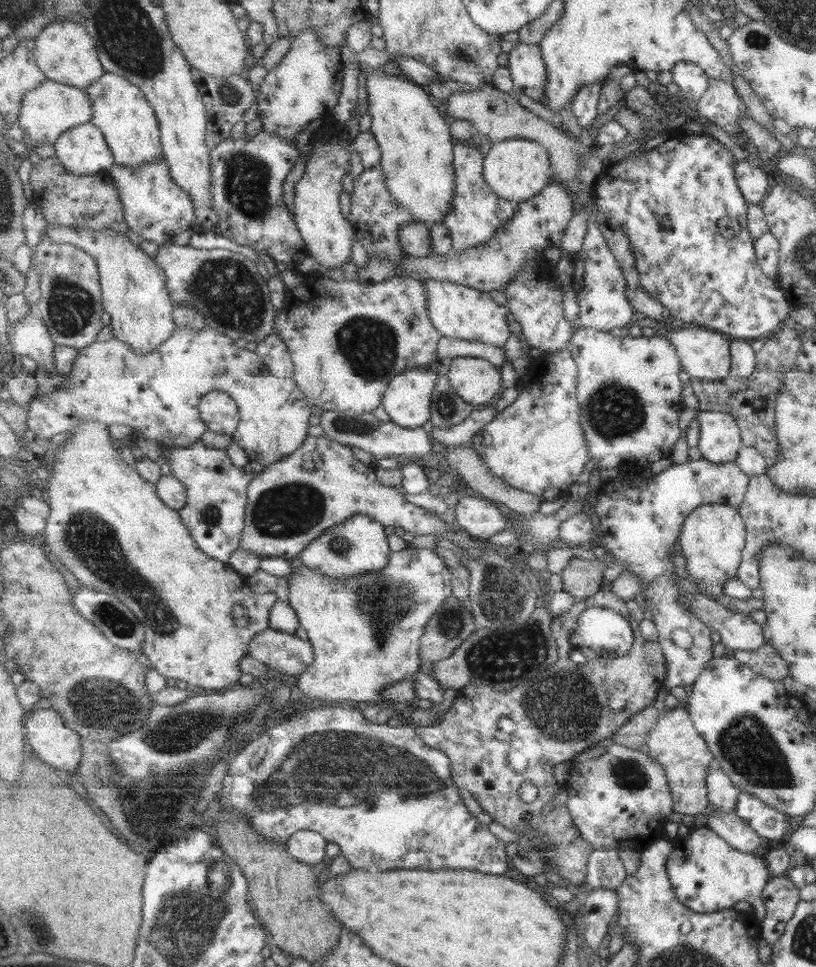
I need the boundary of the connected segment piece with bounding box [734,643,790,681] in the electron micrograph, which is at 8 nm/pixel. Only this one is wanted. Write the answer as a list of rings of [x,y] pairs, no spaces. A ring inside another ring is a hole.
[[[768,643],[760,646],[757,650],[738,650],[735,652],[734,658],[770,680],[781,681],[784,677],[790,675],[786,660],[778,653],[776,648]]]

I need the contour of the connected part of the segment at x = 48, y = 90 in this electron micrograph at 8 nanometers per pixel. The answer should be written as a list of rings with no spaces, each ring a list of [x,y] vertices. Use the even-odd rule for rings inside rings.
[[[48,79],[26,95],[18,126],[25,131],[26,141],[29,143],[56,145],[67,131],[90,123],[93,117],[93,103],[90,101],[88,89]]]

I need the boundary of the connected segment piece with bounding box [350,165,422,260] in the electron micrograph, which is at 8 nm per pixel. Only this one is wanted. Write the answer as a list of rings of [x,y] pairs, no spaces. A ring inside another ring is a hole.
[[[380,165],[377,168],[366,168],[362,176],[354,182],[351,201],[350,220],[357,229],[358,241],[368,251],[368,255],[380,255],[384,259],[404,259],[408,254],[401,244],[402,227],[406,223],[422,222],[422,220],[414,218],[410,209],[390,192],[387,177]]]

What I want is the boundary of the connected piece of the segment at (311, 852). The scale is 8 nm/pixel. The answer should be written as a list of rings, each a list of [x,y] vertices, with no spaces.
[[[301,830],[295,832],[287,846],[295,860],[306,865],[322,867],[328,856],[329,840],[321,832]]]

